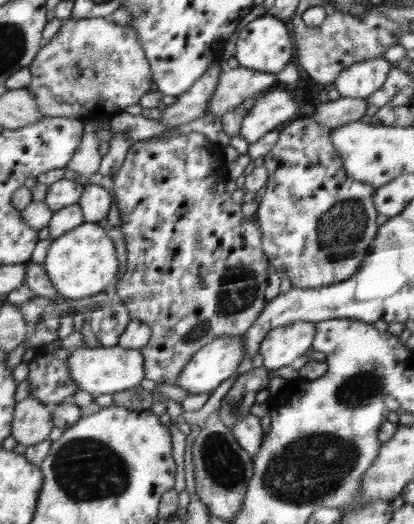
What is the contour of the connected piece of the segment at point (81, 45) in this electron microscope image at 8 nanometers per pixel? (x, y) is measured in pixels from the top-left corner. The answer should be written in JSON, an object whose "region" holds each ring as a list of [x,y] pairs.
{"region":[[[105,17],[92,19],[65,19],[63,26],[47,46],[40,48],[40,54],[33,60],[31,82],[26,87],[35,93],[40,111],[45,117],[67,117],[81,122],[114,118],[124,108],[137,104],[145,90],[151,92],[149,60],[141,45],[137,32],[130,26],[122,26]]]}

